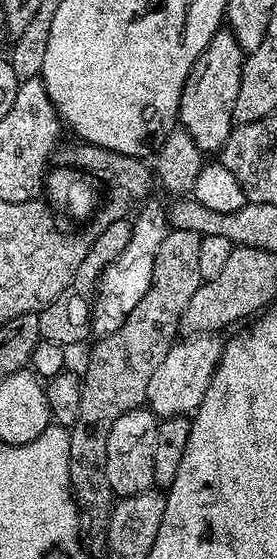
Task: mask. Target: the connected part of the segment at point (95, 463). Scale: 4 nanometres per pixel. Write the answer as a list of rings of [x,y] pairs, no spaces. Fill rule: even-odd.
[[[166,230],[163,243],[159,245],[155,253],[153,276],[147,289],[143,293],[143,299],[131,309],[131,313],[123,323],[110,335],[100,336],[96,340],[93,352],[89,355],[89,364],[83,370],[81,381],[81,396],[79,397],[79,417],[75,417],[73,426],[68,428],[69,433],[69,489],[73,493],[73,499],[77,503],[78,512],[86,520],[89,519],[98,525],[108,520],[110,511],[113,510],[115,496],[111,485],[107,481],[107,436],[111,433],[111,425],[123,417],[131,409],[142,406],[147,397],[147,385],[163,362],[163,357],[173,344],[178,342],[181,328],[181,314],[187,309],[187,301],[195,297],[195,289],[202,285],[202,277],[199,273],[199,245],[202,236],[190,231]]]

